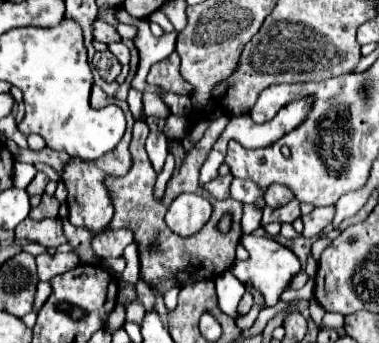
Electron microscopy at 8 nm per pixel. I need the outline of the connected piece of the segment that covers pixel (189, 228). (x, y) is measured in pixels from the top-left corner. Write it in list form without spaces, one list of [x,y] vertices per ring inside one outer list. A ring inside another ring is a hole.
[[[182,193],[172,202],[166,214],[166,224],[176,234],[190,236],[208,222],[211,214],[212,205],[209,200],[194,193]]]

